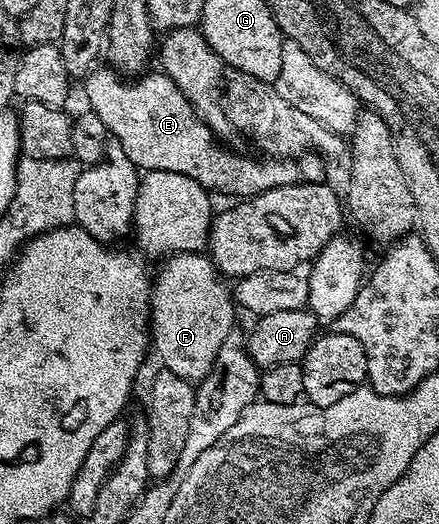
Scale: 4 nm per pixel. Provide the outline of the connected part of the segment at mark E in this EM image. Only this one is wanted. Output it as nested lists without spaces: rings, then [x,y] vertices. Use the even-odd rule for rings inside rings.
[[[109,67],[94,71],[84,81],[89,108],[100,115],[109,136],[139,171],[176,171],[188,175],[188,179],[196,179],[207,191],[219,189],[222,193],[235,193],[238,199],[255,197],[272,187],[299,184],[300,178],[306,183],[318,183],[325,178],[322,177],[326,173],[323,158],[314,151],[302,154],[297,160],[257,161],[218,145],[215,130],[194,110],[184,91],[161,71],[147,72],[129,83],[124,83]],[[298,173],[302,177],[298,177]]]

